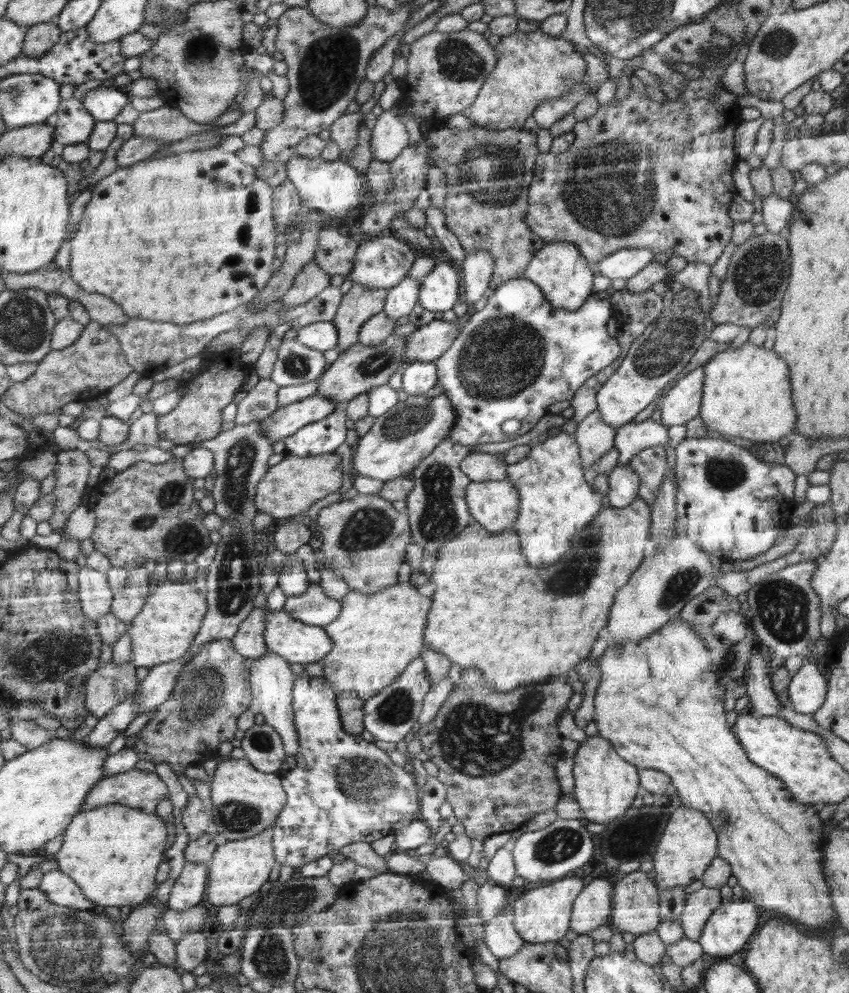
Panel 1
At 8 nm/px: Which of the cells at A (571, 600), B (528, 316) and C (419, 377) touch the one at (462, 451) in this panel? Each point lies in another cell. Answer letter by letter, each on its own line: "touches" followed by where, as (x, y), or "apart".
A: touches (448, 541)
B: touches (457, 442)
C: apart

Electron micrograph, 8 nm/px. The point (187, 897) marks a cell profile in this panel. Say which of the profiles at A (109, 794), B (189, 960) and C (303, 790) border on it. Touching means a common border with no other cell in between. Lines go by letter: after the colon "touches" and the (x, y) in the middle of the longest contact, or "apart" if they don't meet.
A: apart
B: apart
C: apart

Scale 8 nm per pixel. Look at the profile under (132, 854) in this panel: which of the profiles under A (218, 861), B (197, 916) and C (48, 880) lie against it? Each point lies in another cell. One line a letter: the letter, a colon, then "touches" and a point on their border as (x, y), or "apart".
A: apart
B: apart
C: touches (77, 885)

